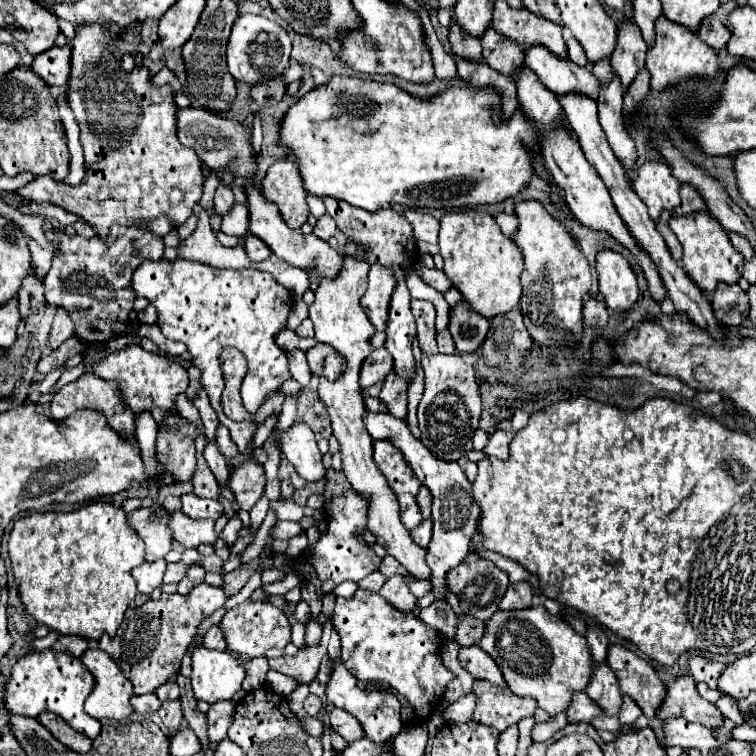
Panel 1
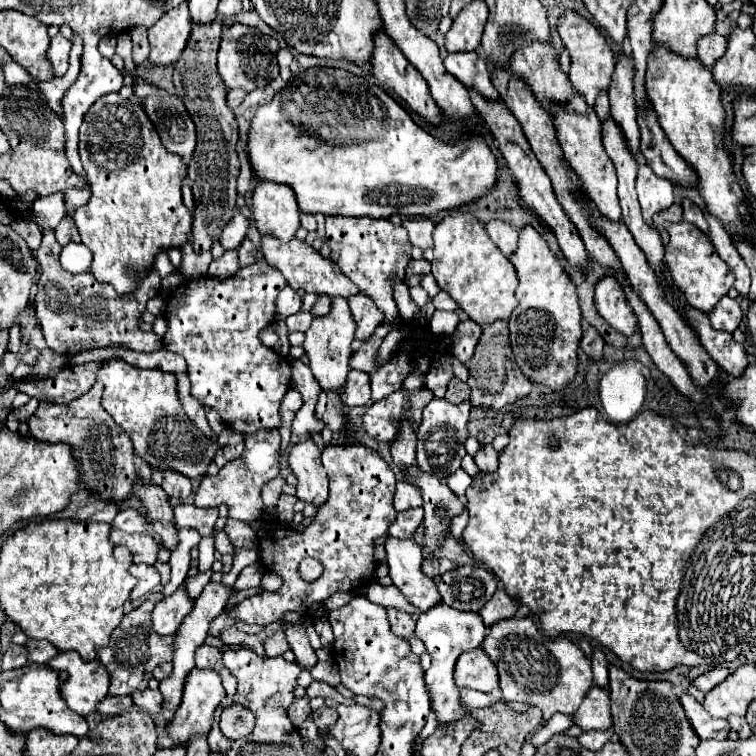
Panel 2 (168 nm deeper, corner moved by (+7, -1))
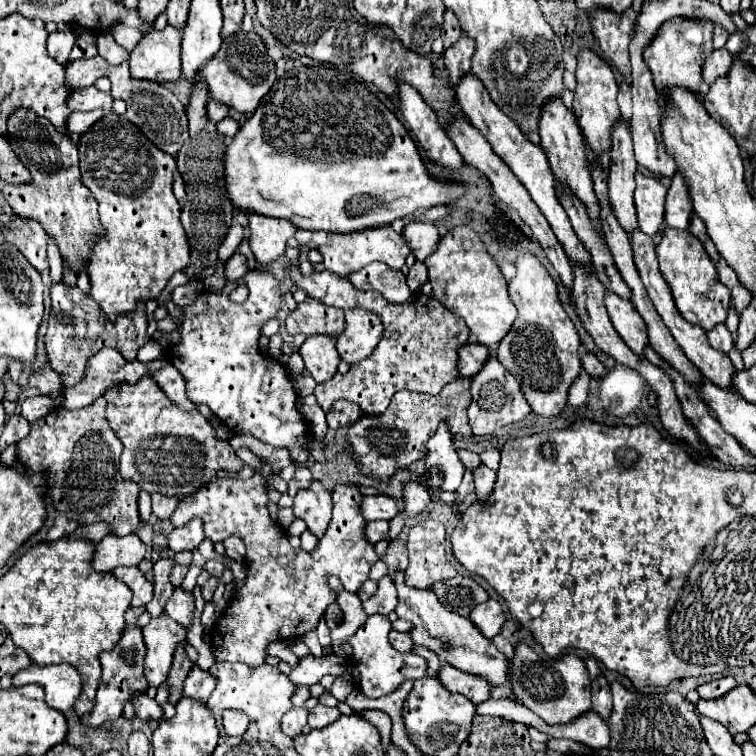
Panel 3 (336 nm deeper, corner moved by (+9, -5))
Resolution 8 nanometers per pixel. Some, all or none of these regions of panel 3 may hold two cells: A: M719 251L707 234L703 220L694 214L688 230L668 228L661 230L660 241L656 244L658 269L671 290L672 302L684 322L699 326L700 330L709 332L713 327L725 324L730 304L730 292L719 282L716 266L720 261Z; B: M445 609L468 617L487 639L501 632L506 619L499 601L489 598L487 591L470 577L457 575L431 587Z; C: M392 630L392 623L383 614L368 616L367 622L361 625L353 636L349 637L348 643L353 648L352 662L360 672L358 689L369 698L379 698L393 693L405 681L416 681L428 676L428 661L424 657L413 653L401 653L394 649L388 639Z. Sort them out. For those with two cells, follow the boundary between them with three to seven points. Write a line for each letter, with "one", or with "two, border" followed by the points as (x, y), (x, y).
A: two, border (688, 229), (702, 244), (715, 266)
B: two, border (490, 598), (477, 604), (468, 614), (469, 617)
C: one

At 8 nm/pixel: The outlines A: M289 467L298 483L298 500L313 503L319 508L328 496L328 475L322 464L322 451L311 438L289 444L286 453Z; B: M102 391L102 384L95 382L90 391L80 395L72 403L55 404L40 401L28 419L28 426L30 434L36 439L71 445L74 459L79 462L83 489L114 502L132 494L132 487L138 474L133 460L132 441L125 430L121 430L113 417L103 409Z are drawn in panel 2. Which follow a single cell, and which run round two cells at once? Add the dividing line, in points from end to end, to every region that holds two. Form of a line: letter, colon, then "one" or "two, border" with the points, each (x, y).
A: one
B: one

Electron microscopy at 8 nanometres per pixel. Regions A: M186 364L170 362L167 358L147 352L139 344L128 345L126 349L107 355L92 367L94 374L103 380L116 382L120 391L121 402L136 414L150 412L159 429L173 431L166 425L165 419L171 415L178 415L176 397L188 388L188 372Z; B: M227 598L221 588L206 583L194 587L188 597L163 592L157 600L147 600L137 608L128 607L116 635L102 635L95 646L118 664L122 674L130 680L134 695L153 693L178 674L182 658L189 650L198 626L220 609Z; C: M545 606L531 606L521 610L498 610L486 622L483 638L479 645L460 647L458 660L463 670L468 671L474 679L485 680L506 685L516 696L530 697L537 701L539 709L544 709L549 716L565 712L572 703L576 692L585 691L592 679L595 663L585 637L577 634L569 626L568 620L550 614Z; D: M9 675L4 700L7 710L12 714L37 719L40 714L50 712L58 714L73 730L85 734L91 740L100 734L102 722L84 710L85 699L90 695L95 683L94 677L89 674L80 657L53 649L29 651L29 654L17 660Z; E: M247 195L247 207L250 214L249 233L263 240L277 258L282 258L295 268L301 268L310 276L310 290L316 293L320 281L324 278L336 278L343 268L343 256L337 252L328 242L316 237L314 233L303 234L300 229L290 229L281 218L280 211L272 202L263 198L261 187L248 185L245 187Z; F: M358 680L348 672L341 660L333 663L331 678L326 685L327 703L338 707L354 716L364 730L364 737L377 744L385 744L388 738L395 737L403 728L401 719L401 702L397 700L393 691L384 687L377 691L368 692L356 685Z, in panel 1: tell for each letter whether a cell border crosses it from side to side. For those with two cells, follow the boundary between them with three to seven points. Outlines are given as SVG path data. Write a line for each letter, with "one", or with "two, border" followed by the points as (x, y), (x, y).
A: one
B: one
C: two, border (479, 645), (497, 665), (505, 684)
D: one
E: one
F: one

